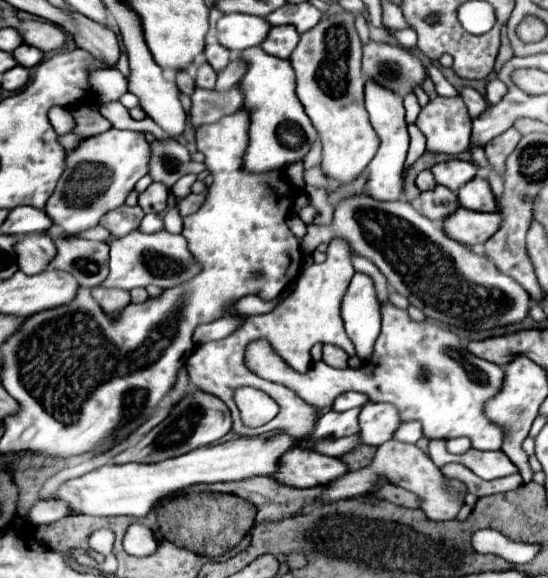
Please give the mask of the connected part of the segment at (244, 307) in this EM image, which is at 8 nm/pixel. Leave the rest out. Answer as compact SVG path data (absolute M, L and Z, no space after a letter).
M244 296L234 304L234 314L238 316L252 316L252 314L266 314L276 306L276 302L264 302L258 296Z

